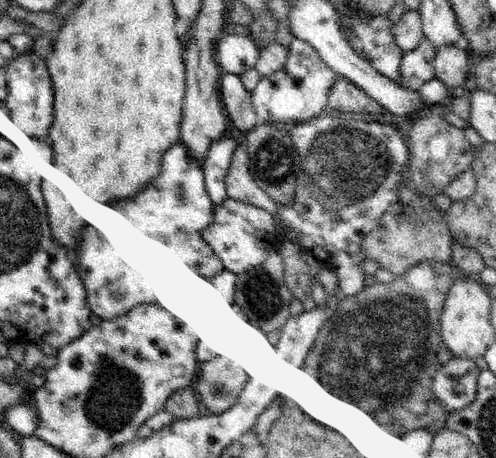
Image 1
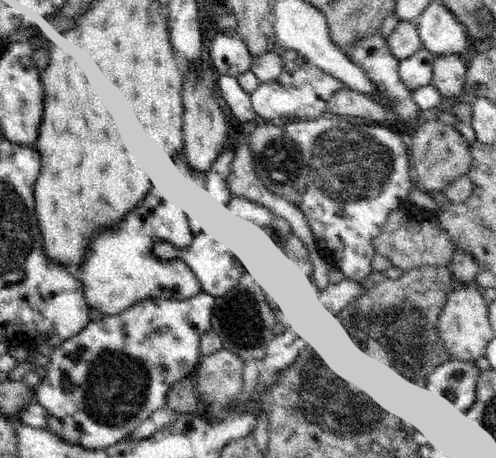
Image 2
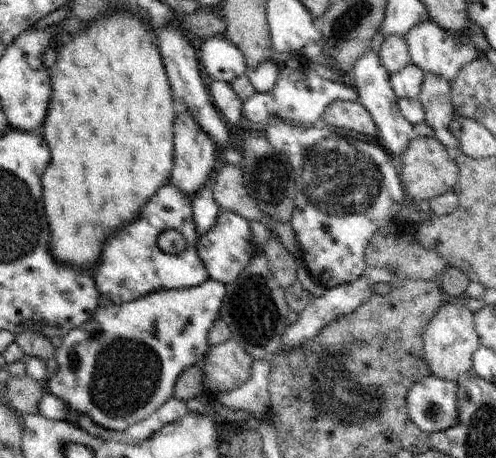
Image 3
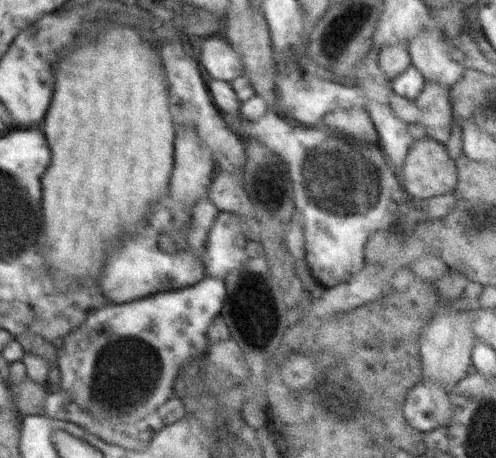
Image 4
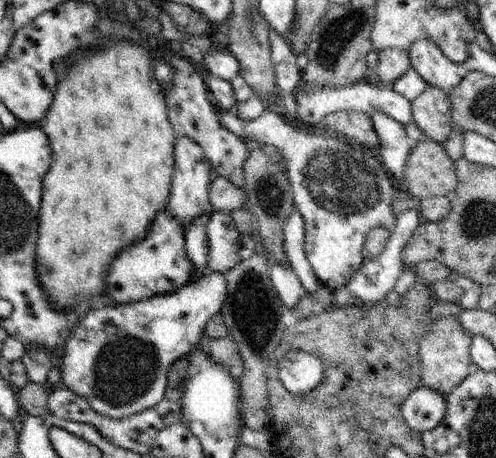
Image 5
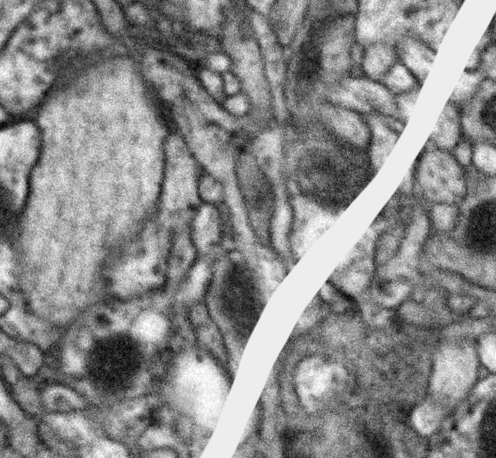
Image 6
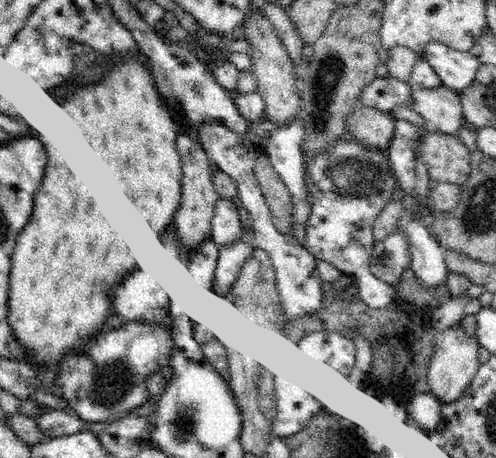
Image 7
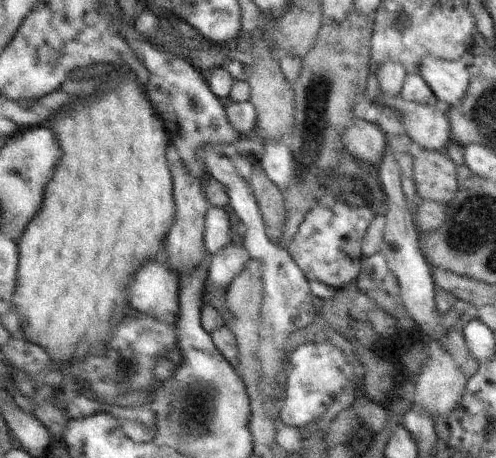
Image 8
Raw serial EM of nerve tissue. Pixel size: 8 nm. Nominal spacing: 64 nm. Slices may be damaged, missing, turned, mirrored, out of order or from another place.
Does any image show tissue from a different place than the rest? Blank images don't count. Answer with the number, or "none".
none

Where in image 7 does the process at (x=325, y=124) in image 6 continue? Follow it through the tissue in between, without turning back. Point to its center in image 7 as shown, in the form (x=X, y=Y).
(x=377, y=128)

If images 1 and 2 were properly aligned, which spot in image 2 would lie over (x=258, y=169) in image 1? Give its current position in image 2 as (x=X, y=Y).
(x=264, y=162)

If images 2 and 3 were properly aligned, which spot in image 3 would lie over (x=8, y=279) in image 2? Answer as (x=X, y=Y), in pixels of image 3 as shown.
(x=20, y=266)

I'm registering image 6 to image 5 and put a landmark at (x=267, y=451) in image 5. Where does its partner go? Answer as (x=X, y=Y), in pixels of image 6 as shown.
(x=279, y=457)

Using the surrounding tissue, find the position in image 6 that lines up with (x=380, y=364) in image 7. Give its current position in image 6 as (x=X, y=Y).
(x=380, y=382)

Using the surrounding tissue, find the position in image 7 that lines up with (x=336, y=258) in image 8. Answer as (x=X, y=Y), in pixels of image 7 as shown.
(x=347, y=245)

